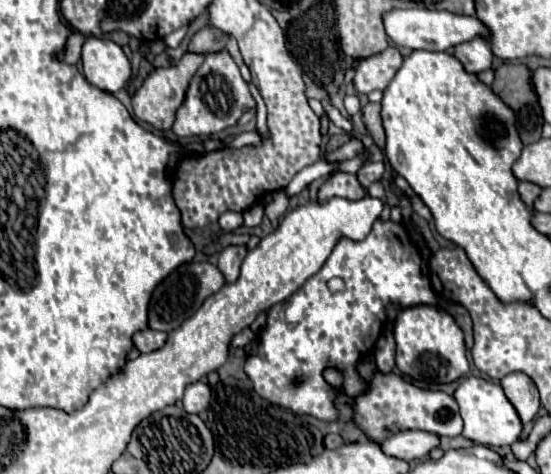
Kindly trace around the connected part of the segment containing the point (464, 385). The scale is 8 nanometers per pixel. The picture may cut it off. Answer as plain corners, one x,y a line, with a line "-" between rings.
469,376
459,384
459,388
455,390
453,396
459,404
461,418
465,422
465,426
463,426
463,436
465,438
469,438
473,442
479,442
479,444
485,444
485,446
493,446
493,448
509,446
519,438
521,420
519,420
515,408
511,406
511,402
505,398
499,384
487,382
483,378

